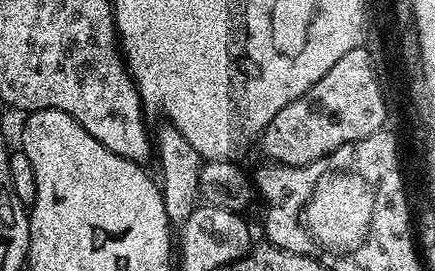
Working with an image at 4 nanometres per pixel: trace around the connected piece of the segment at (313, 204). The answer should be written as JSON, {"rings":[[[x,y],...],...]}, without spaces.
{"rings":[[[355,172],[328,174],[316,186],[317,194],[307,195],[302,221],[317,247],[348,254],[365,245],[372,217],[376,215],[376,191]]]}

